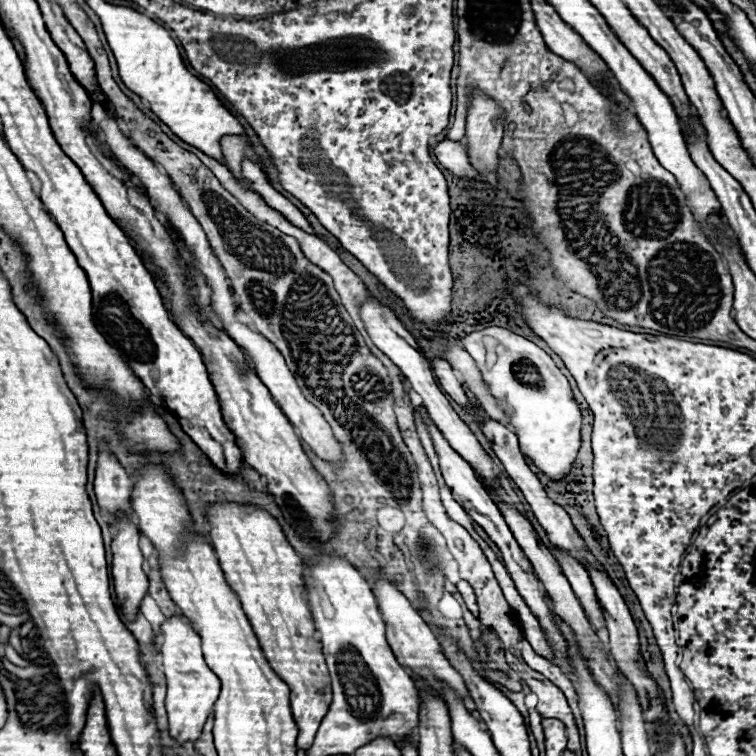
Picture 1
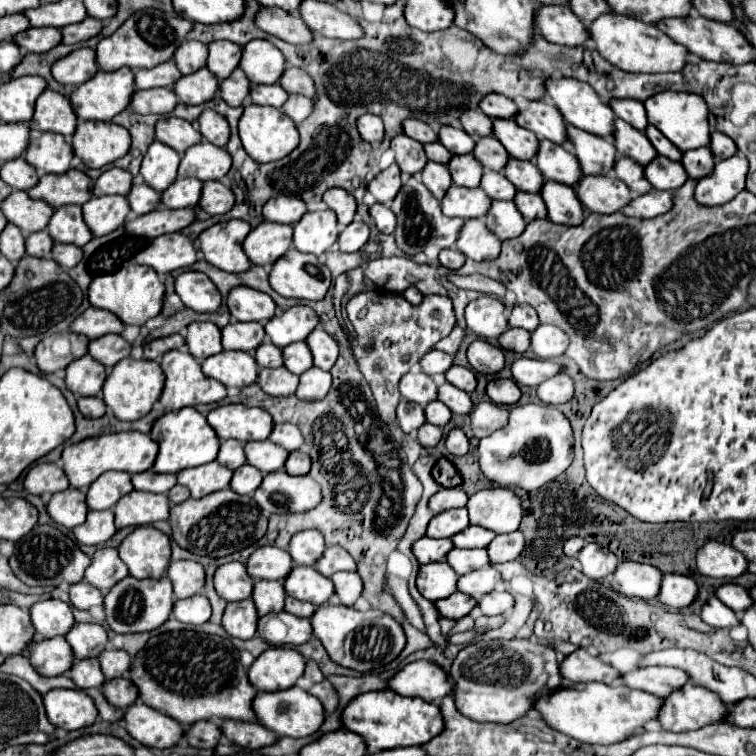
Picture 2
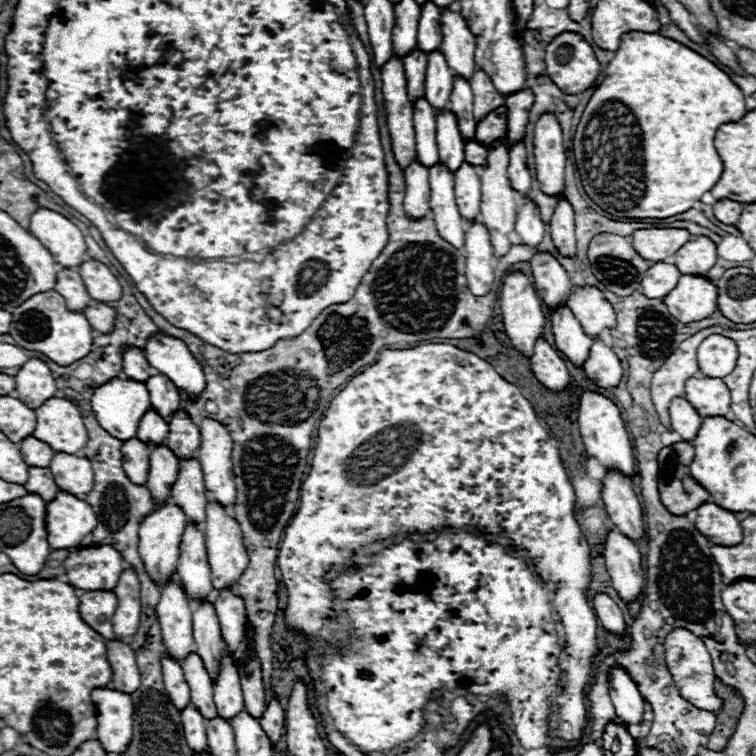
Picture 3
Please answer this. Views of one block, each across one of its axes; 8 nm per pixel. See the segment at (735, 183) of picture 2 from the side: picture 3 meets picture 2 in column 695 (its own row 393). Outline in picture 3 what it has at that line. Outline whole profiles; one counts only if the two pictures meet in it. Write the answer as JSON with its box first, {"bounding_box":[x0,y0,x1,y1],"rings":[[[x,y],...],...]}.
{"bounding_box":[144,332,206,394],"rings":[[[158,332],[146,340],[144,354],[148,364],[166,374],[178,388],[184,388],[192,394],[204,390],[206,380],[202,366],[194,360],[192,352],[182,340]]]}

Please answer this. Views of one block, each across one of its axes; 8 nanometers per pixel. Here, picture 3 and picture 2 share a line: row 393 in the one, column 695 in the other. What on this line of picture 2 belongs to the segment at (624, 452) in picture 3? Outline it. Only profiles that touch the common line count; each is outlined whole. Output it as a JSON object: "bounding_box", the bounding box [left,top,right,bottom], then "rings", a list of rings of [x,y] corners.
{"bounding_box":[658,574,698,608],"rings":[[[664,574],[662,588],[658,592],[658,602],[668,608],[684,608],[696,598],[698,586],[690,576]]]}

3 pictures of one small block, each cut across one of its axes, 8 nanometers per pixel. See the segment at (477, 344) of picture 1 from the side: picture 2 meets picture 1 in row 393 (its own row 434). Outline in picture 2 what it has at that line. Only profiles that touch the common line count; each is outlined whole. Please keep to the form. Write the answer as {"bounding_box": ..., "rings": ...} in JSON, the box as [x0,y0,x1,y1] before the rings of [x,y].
{"bounding_box":[478,404,574,492],"rings":[[[524,404],[510,410],[510,420],[504,428],[486,436],[478,444],[478,458],[482,474],[504,486],[522,488],[526,492],[538,490],[546,482],[560,476],[572,462],[574,436],[568,418],[556,406]]]}

